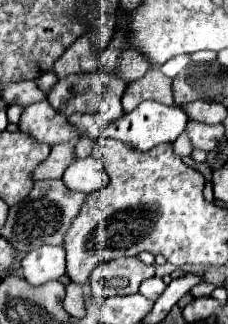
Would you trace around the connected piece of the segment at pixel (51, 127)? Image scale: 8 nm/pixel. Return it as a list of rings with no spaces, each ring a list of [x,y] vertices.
[[[46,99],[28,105],[20,117],[18,127],[24,135],[46,145],[76,139],[76,131],[68,125],[66,117],[62,117],[62,113],[56,113]]]

